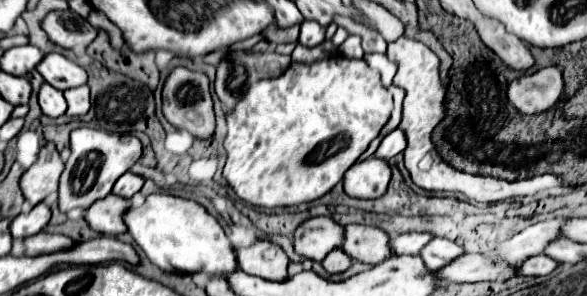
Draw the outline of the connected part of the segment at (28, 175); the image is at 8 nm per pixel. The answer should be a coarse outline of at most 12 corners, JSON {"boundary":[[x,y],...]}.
{"boundary":[[46,143],[20,179],[24,199],[36,205],[58,189],[64,163]]}

